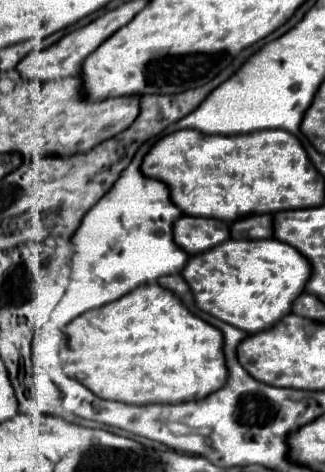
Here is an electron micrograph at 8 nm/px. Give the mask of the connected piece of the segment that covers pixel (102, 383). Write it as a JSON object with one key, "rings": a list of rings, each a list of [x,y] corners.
{"rings":[[[156,282],[144,284],[104,308],[74,318],[66,326],[66,344],[60,350],[60,360],[64,372],[82,382],[96,396],[126,404],[192,402],[216,392],[228,380],[222,332],[192,314],[176,294]]]}

